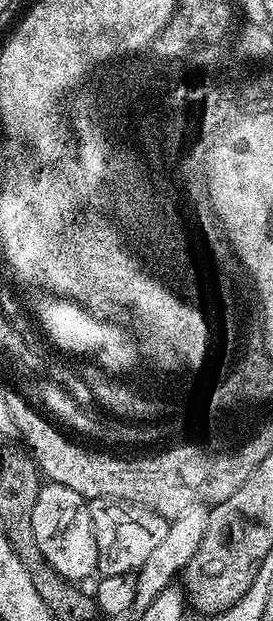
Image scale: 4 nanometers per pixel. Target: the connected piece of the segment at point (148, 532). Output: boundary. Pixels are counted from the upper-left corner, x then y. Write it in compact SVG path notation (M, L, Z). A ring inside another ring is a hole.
M118 500L88 501L89 522L93 527L97 547L97 572L101 576L128 576L136 573L147 562L147 557L169 529L169 520L145 508L142 504L126 504Z

